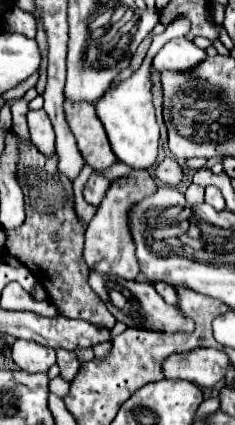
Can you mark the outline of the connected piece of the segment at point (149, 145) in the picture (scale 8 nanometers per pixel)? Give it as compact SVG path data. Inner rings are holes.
M178 19L166 27L166 30L155 35L143 60L142 66L126 80L120 80L116 86L110 86L100 100L96 100L96 114L102 120L112 152L116 158L132 168L152 168L158 156L158 138L160 130L154 118L152 106L152 92L150 92L150 67L155 54L168 42L177 37L185 37L190 31L190 22L187 19Z

